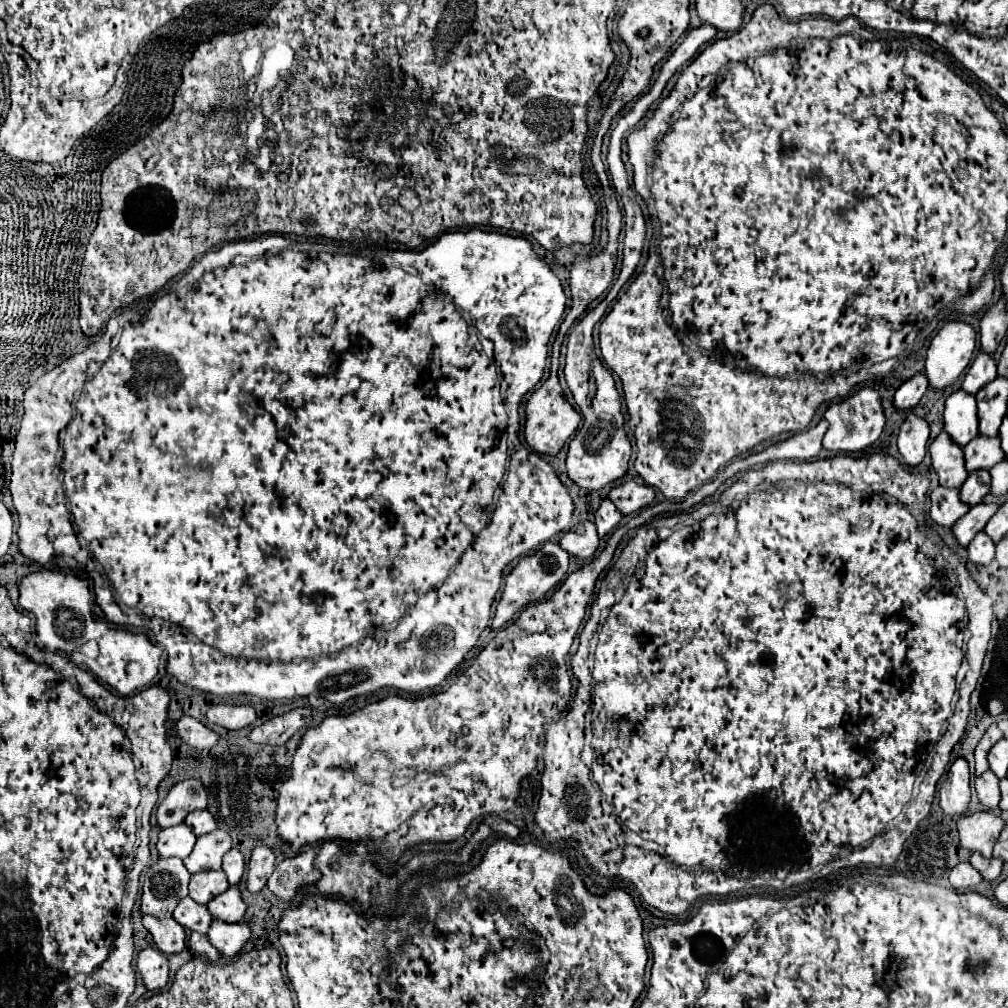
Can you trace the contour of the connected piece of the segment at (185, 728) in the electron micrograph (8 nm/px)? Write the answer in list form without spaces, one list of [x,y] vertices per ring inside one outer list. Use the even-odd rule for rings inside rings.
[[[184,715],[178,723],[176,723],[176,735],[190,747],[194,749],[210,749],[220,737],[218,733],[214,733],[212,729],[208,729],[206,725],[202,725],[198,719]]]

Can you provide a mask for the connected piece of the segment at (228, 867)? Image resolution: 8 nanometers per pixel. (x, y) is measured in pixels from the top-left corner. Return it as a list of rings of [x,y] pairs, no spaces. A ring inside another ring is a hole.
[[[230,849],[230,851],[224,855],[222,871],[226,873],[230,885],[238,885],[242,873],[244,873],[244,859],[242,859],[242,853],[240,853],[238,849]]]

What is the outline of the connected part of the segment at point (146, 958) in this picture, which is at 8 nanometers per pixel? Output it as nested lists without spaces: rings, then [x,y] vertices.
[[[144,949],[138,953],[136,969],[148,991],[164,989],[168,983],[168,959],[160,951]]]

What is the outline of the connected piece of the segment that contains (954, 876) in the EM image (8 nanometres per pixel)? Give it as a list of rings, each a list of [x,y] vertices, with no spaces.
[[[960,863],[950,873],[950,885],[954,889],[974,889],[982,881],[980,873],[970,863]]]

